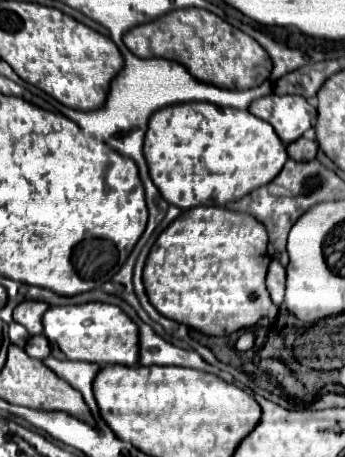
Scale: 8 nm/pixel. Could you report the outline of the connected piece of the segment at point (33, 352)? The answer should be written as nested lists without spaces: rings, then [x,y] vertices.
[[[30,336],[24,350],[28,356],[32,356],[36,360],[44,360],[50,354],[50,346],[48,346],[48,340],[44,336]]]

